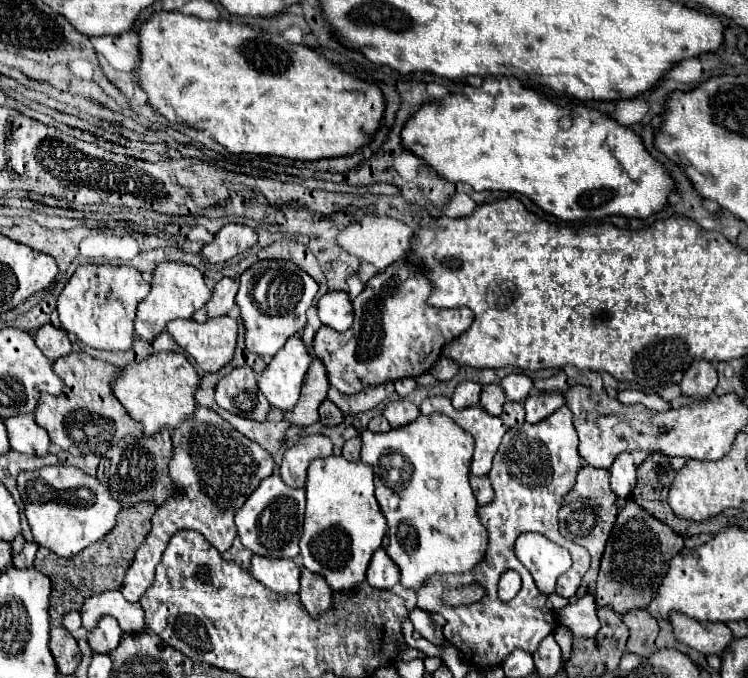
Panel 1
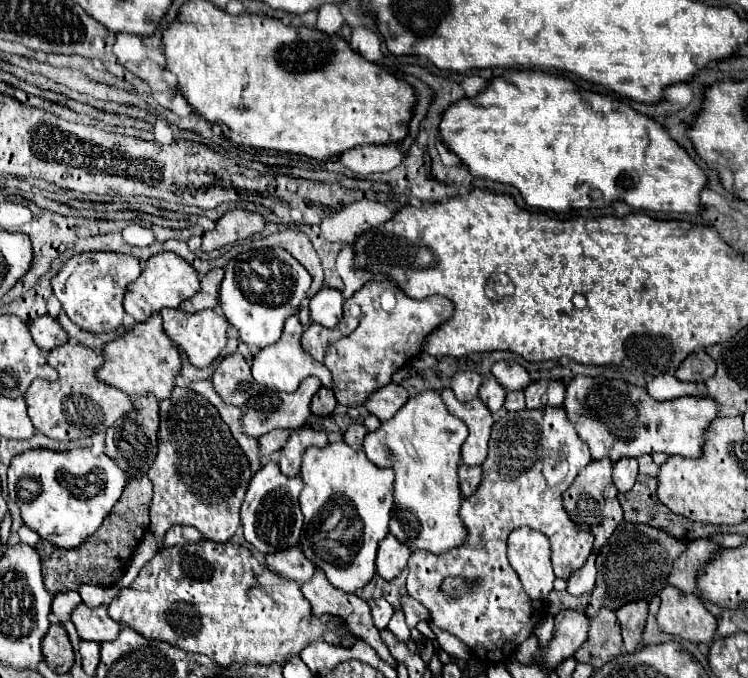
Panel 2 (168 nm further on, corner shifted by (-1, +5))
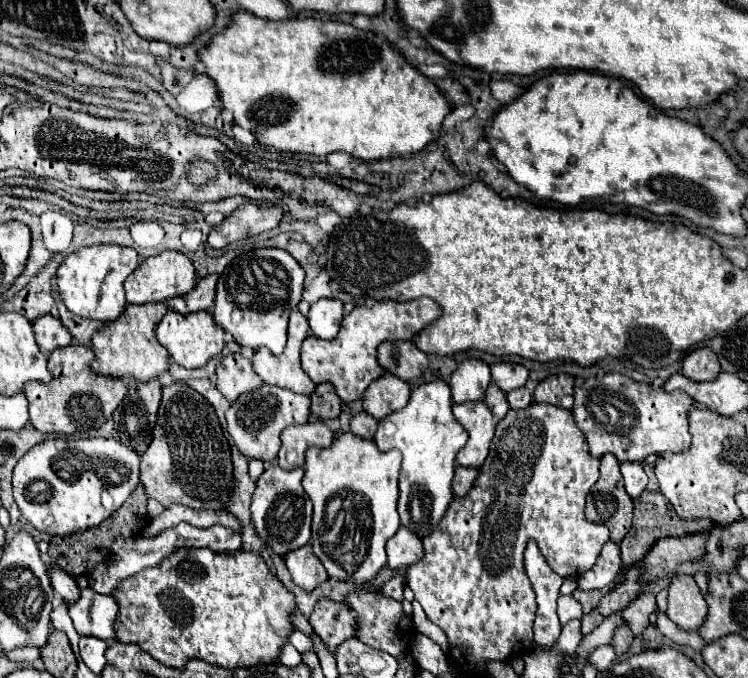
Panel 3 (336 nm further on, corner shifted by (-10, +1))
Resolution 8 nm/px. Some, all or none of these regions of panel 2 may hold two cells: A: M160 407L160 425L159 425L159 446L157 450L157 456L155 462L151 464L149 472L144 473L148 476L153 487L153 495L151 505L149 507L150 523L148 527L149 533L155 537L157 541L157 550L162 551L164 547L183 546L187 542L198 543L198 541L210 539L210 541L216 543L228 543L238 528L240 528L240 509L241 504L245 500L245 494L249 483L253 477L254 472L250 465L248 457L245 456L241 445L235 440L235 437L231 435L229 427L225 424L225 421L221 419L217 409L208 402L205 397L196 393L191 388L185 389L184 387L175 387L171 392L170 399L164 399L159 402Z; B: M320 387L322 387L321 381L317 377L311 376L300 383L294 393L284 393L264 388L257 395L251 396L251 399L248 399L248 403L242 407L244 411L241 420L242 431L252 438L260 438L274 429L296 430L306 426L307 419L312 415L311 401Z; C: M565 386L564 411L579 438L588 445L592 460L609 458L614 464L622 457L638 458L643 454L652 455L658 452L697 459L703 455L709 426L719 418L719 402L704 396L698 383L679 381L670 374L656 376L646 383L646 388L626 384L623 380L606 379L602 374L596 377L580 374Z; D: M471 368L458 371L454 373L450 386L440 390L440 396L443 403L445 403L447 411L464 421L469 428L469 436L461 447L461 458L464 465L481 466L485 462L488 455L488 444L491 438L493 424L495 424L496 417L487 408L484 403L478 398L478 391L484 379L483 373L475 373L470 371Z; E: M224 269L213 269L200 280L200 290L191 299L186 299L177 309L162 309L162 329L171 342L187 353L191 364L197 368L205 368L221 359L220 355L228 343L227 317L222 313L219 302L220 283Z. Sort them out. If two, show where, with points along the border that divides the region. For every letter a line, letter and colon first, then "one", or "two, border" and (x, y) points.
A: two, border (204, 539), (193, 526), (175, 524), (163, 536), (164, 546)
B: one
C: two, border (646, 388), (646, 392), (657, 400), (669, 400), (679, 396), (702, 394)
D: two, border (449, 387), (452, 393), (461, 401), (477, 398)
E: two, border (179, 309), (189, 313), (205, 308), (219, 309)

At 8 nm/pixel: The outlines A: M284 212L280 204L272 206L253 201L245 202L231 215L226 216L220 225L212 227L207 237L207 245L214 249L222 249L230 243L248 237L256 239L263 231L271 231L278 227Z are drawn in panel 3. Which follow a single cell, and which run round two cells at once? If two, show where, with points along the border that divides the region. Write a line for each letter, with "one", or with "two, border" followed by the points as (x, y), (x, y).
A: one

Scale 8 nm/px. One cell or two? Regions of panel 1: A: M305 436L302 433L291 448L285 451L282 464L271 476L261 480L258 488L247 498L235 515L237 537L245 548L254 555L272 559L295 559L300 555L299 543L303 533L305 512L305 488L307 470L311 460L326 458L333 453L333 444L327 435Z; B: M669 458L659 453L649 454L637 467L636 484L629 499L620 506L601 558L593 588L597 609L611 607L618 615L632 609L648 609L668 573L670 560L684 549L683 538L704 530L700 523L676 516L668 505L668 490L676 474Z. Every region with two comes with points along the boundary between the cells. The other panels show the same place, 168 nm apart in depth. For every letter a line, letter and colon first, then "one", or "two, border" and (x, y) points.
A: two, border (278, 470), (279, 476), (287, 485), (302, 488)
B: two, border (629, 499), (669, 525), (683, 537)

